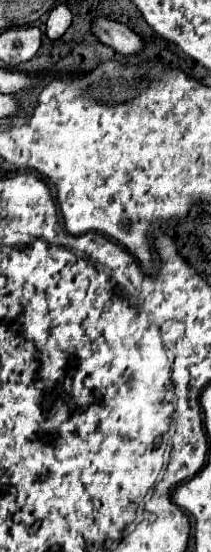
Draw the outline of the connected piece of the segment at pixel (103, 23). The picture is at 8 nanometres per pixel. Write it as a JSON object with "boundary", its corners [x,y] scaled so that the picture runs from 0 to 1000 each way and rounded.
{"boundary":[[[469,31],[441,38],[441,60],[469,67],[479,78],[536,85],[555,96],[592,103],[640,103],[687,85],[678,71],[640,56],[621,56],[583,42],[555,42],[498,31]]]}

